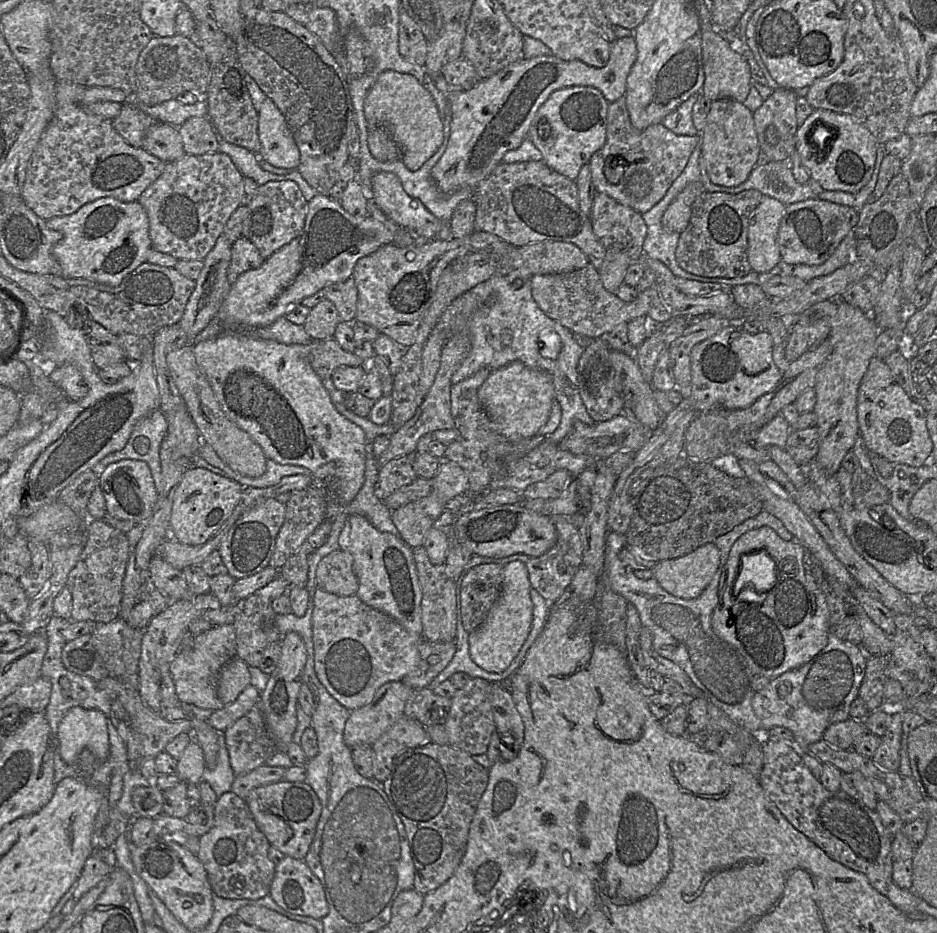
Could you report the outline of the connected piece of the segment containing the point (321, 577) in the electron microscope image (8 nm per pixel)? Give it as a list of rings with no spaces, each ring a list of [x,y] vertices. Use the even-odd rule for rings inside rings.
[[[335,550],[321,559],[315,581],[317,589],[342,597],[356,595],[359,587],[352,558],[342,550]]]

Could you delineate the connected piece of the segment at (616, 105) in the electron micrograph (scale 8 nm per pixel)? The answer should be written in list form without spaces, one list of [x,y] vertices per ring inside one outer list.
[[[624,97],[608,104],[606,141],[590,158],[588,165],[597,193],[604,193],[640,213],[650,210],[667,193],[684,170],[700,135],[678,135],[661,123],[644,130],[635,129]]]

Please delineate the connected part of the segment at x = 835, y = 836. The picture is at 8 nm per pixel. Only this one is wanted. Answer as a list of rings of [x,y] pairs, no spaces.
[[[762,741],[763,768],[758,781],[768,800],[773,802],[787,821],[811,842],[819,847],[832,860],[864,874],[871,886],[901,910],[917,910],[918,897],[907,889],[897,886],[892,878],[893,857],[891,851],[892,836],[885,829],[875,810],[848,796],[843,791],[827,790],[803,763],[801,748],[792,742]]]

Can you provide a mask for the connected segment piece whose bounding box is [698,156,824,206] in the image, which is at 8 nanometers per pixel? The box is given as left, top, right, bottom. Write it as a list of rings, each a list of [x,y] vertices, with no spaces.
[[[702,156],[698,163],[700,183],[708,192],[739,193],[744,190],[755,189],[787,206],[810,198],[818,198],[818,195],[824,191],[811,178],[807,183],[798,183],[793,177],[789,161],[757,163],[748,178],[740,185],[733,187],[713,184],[707,174]]]

